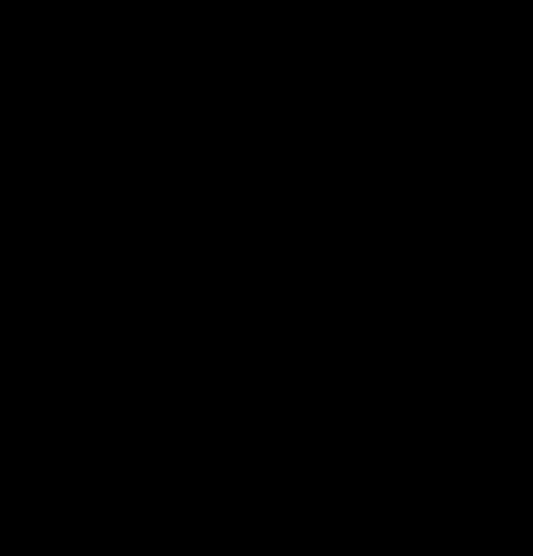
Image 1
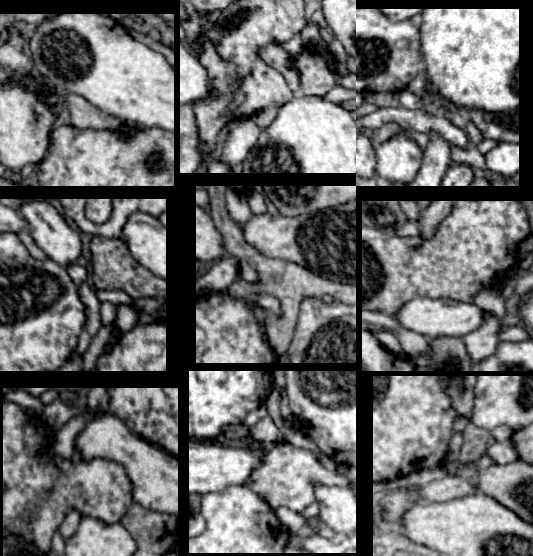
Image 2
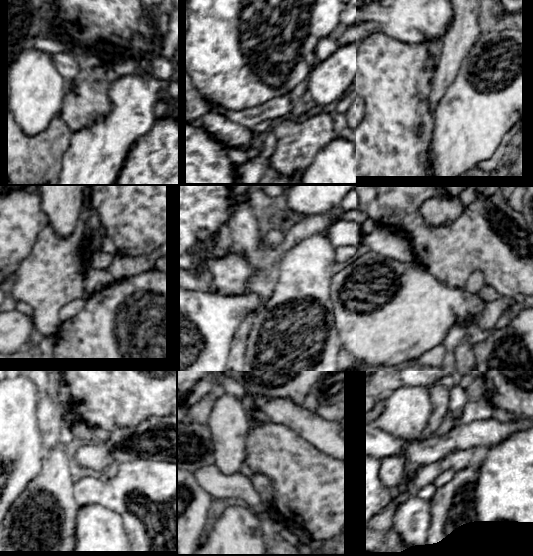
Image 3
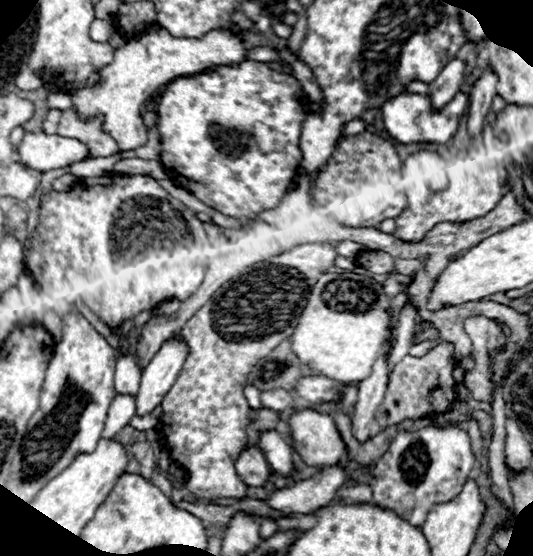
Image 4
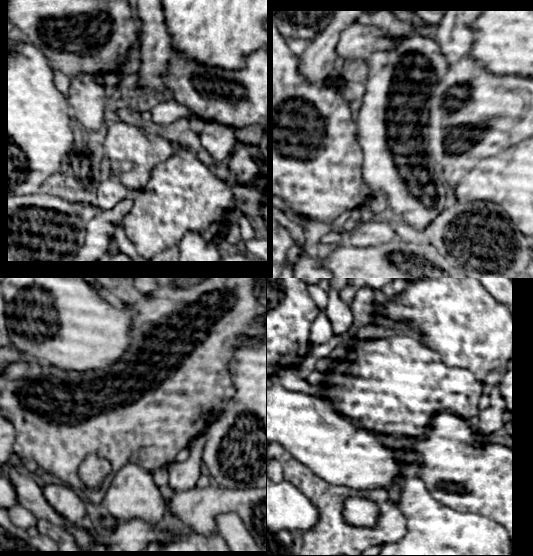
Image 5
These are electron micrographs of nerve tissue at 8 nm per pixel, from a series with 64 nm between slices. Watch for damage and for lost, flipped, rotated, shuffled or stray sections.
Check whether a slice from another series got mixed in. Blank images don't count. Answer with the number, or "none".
none

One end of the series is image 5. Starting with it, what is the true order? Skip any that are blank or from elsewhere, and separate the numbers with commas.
5, 3, 2, 4

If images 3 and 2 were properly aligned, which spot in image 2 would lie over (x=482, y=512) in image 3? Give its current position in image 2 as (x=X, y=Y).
(x=506, y=98)

